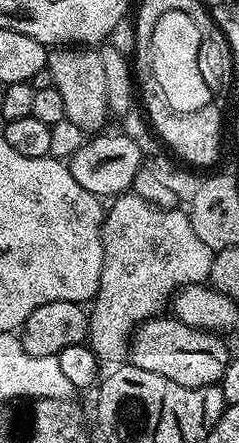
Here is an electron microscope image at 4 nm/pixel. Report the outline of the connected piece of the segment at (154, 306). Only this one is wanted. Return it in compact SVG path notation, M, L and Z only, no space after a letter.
M133 193L119 194L111 203L104 212L104 225L100 228L104 250L102 277L96 298L90 303L86 342L101 364L120 365L129 358L132 337L140 324L147 319L157 318L163 312L160 310L169 306L170 300L180 288L208 283L214 253L206 241L194 233L194 225L183 210L159 207Z

